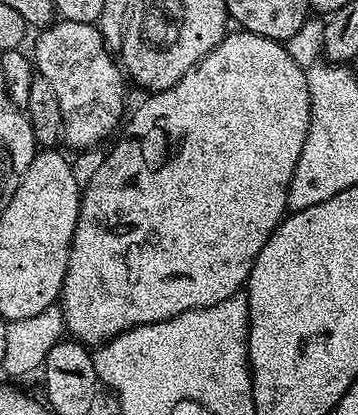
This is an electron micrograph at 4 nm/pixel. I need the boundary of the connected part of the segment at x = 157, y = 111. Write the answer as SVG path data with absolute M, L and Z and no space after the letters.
M226 32L224 39L197 66L187 71L187 75L183 75L179 83L175 83L170 89L164 89L162 93L146 96L146 101L134 111L133 118L129 117L124 122L125 134L98 163L97 170L89 177L89 182L84 182L81 191L81 214L75 227L67 275L63 279L59 298L59 317L60 320L61 317L65 320L65 325L69 328L68 336L86 347L104 345L106 341L118 337L120 333L126 333L129 329L166 321L175 315L183 315L183 311L206 309L242 292L251 275L251 267L255 267L255 259L259 259L259 251L263 251L263 243L267 243L269 236L287 216L289 184L295 175L299 155L303 155L303 143L309 130L309 84L305 78L305 70L299 63L295 63L295 59L291 59L288 48L282 42L254 33L236 32Z

